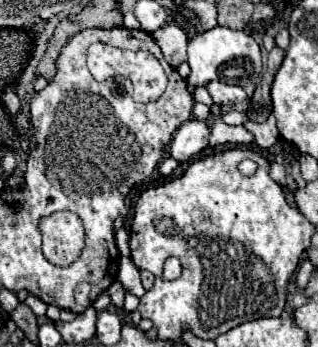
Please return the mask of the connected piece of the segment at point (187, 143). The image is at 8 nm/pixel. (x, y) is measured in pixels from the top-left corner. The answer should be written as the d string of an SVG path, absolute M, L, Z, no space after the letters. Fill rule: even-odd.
M189 119L183 123L171 141L171 157L177 161L187 161L199 151L203 151L209 143L209 127L205 121Z

